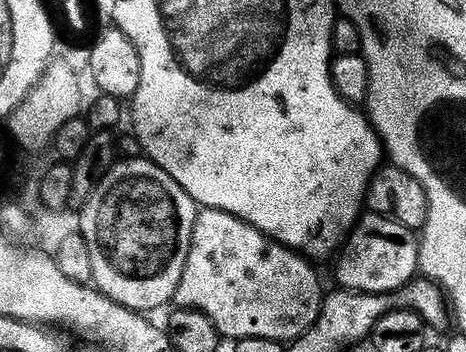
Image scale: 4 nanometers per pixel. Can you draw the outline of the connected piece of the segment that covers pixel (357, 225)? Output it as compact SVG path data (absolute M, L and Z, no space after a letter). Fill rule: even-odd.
M364 212L356 219L339 247L336 258L336 278L345 290L354 290L357 294L387 294L392 290L403 291L417 277L420 269L420 244L415 229L404 226L387 213Z

